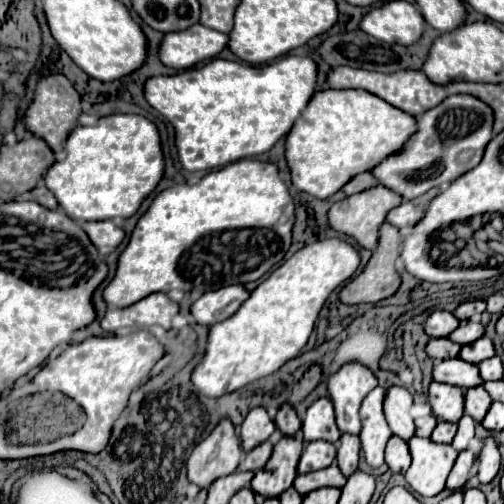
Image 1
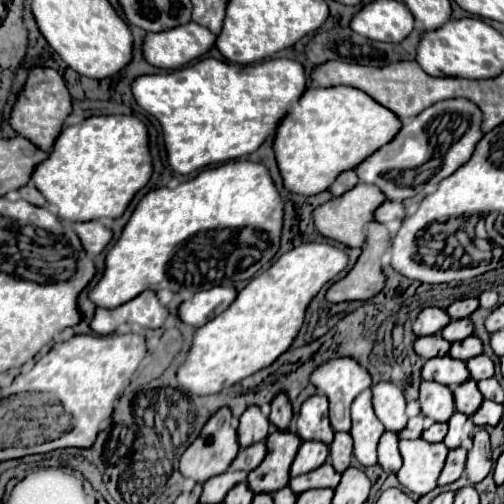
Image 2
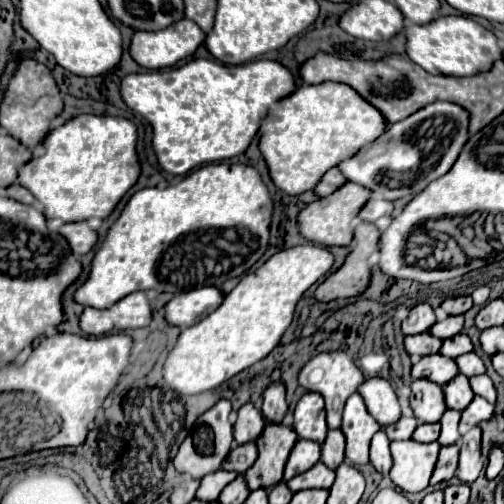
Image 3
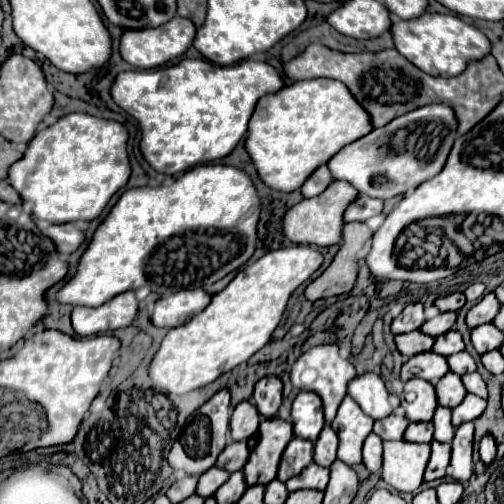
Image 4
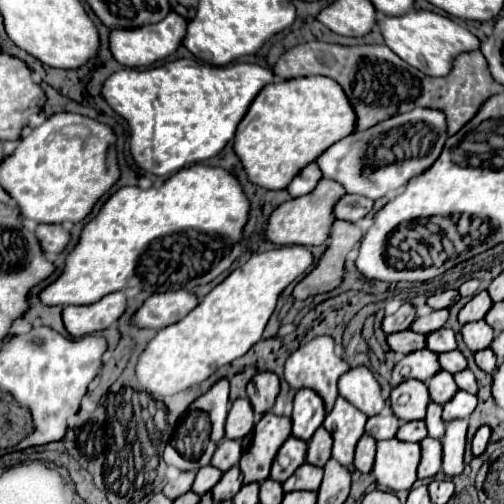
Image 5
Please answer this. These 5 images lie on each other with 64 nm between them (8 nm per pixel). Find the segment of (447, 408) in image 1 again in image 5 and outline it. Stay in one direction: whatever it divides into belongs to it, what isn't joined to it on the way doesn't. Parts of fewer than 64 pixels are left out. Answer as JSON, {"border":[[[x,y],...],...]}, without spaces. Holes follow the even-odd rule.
{"border":[[[404,380],[390,392],[390,406],[392,412],[402,422],[410,420],[422,420],[426,412],[426,404],[430,402],[428,388],[420,380]]]}

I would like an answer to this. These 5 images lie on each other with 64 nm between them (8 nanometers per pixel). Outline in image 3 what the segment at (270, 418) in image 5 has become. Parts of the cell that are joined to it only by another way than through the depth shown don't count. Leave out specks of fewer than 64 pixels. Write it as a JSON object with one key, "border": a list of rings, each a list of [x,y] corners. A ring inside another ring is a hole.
{"border":[[[266,424],[262,432],[264,444],[260,444],[260,452],[256,458],[256,464],[248,468],[244,474],[248,488],[272,488],[282,480],[282,470],[286,464],[286,458],[296,442],[298,434],[284,424]]]}

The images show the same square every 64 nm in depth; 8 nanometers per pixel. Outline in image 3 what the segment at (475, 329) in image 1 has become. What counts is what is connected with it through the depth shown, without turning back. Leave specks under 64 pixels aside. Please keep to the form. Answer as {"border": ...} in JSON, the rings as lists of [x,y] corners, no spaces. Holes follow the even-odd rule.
{"border":[[[448,316],[446,320],[438,320],[432,328],[430,328],[430,334],[432,336],[438,336],[438,338],[450,338],[450,336],[456,336],[462,332],[462,322],[464,318],[462,316]]]}

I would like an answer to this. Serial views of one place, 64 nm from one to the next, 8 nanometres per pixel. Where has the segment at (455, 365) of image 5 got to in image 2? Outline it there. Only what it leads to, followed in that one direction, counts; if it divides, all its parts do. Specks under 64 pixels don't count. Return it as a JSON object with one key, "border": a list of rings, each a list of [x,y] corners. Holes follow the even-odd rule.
{"border":[[[480,354],[480,356],[472,358],[472,360],[466,360],[464,364],[466,364],[466,368],[468,368],[468,372],[470,372],[470,376],[474,380],[482,380],[482,378],[492,378],[494,376],[494,362],[490,358],[486,358],[484,354]]]}

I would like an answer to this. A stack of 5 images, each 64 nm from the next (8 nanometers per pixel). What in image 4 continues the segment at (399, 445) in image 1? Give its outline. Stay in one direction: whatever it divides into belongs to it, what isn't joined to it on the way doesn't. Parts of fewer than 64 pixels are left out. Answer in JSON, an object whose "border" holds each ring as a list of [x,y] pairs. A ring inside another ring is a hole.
{"border":[[[370,434],[364,440],[364,448],[362,448],[362,464],[366,466],[366,470],[370,472],[380,472],[382,466],[382,440],[374,434]]]}

